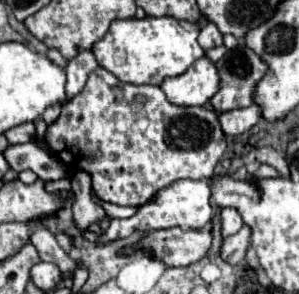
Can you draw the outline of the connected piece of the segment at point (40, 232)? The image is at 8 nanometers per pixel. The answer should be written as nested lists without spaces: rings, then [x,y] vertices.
[[[38,222],[36,230],[30,234],[30,242],[36,246],[36,250],[38,250],[38,254],[40,254],[40,260],[58,264],[62,272],[66,272],[66,270],[72,272],[72,270],[74,270],[76,262],[60,248],[60,244],[56,242],[54,234],[52,234],[42,222]]]

